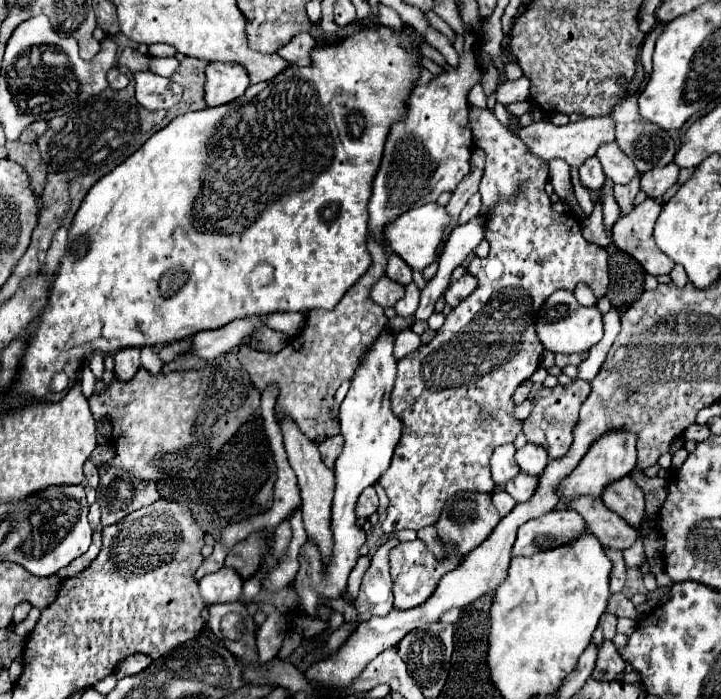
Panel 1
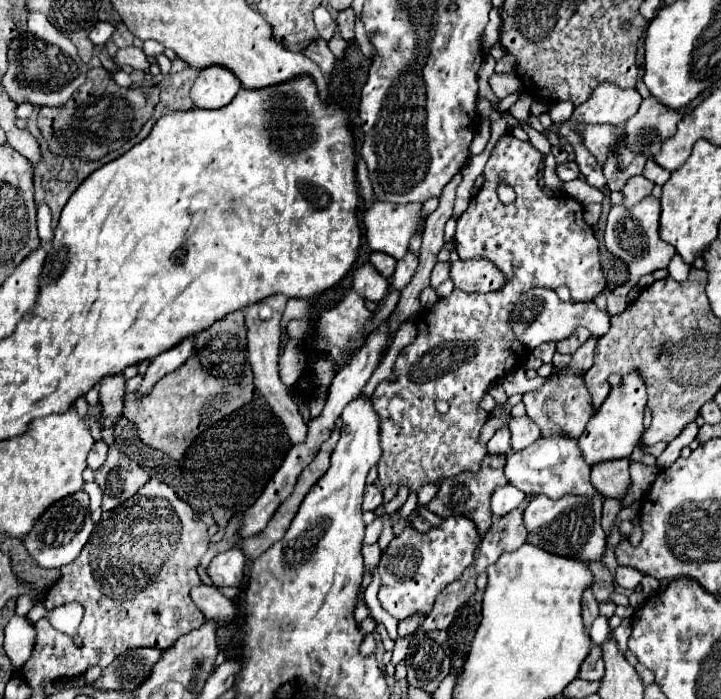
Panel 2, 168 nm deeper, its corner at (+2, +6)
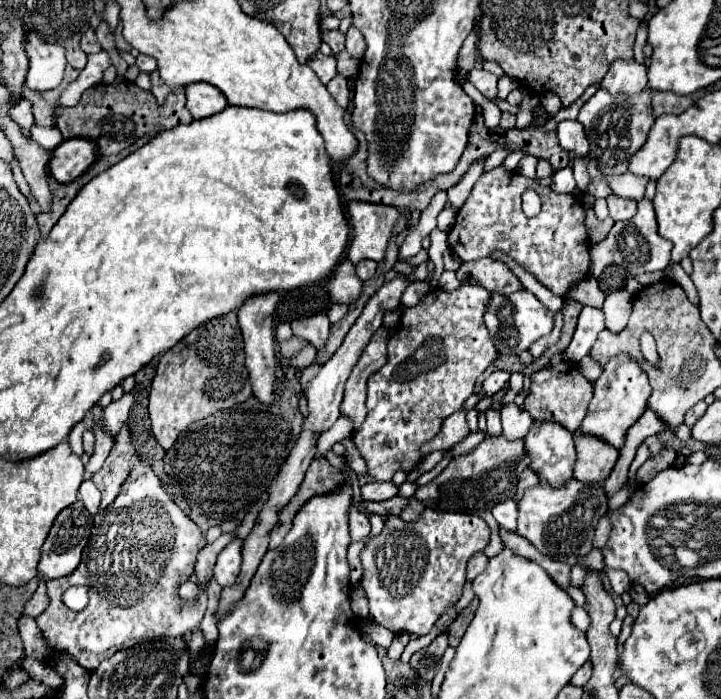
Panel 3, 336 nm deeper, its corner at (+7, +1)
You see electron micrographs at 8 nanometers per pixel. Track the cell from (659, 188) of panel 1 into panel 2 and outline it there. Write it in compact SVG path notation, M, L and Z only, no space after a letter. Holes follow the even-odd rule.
M635 175L631 177L631 181L627 181L627 185L621 189L623 197L625 197L625 205L635 205L637 201L641 201L643 197L651 195L655 183L649 181L645 175Z

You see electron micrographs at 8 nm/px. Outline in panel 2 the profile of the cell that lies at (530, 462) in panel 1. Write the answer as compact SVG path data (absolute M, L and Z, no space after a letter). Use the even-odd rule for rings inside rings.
M529 417L511 419L509 431L511 431L511 447L513 447L513 451L523 451L541 437L539 427Z

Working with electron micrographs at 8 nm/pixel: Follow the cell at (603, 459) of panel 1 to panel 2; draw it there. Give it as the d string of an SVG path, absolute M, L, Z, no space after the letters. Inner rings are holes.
M631 373L623 377L621 387L613 387L607 401L595 411L591 421L587 423L587 429L579 437L579 449L583 453L583 459L587 465L597 465L605 461L617 461L631 457L637 441L643 435L643 409L647 403L647 391L643 385L643 377L639 373Z

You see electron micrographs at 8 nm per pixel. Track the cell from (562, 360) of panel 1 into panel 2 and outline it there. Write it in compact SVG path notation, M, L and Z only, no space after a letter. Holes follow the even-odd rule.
M577 329L577 333L571 335L567 341L559 341L559 343L557 343L557 351L559 351L559 353L571 353L571 355L573 355L587 339L589 339L587 329Z

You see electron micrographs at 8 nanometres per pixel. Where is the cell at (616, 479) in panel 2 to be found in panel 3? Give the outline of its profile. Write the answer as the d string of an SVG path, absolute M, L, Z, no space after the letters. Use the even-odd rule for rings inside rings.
M582 430L572 432L572 436L576 444L574 478L582 482L606 480L614 468L614 462L618 460L618 450L602 438L584 434Z

